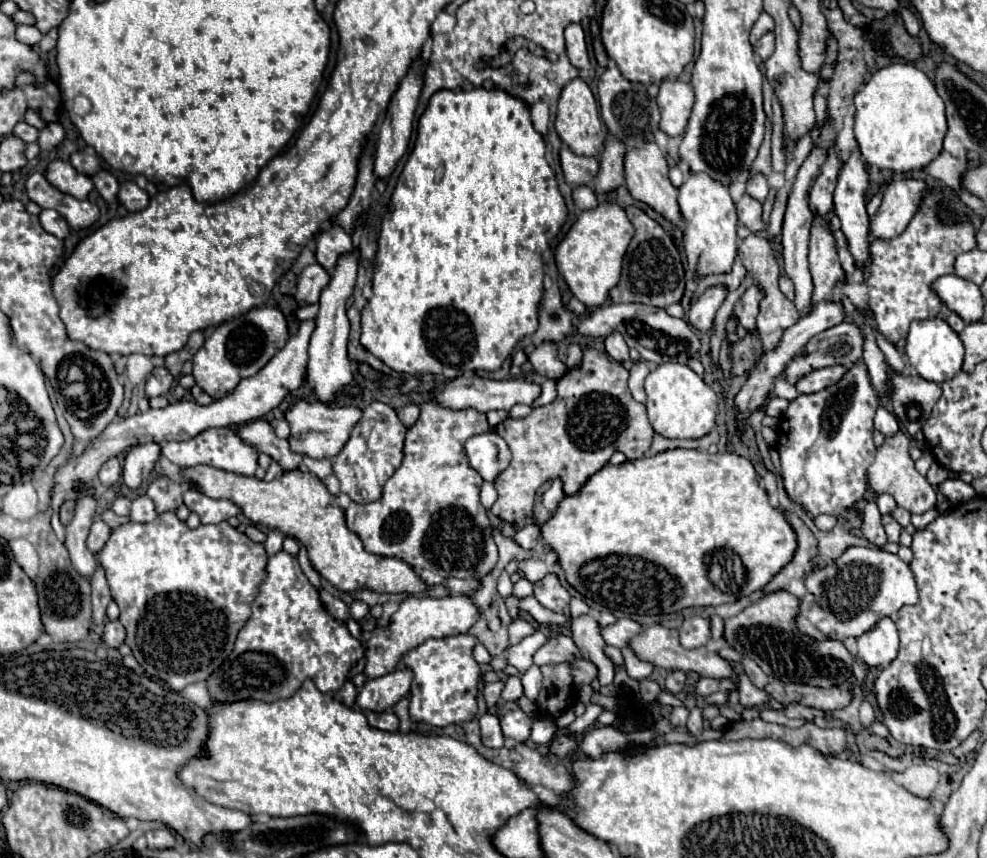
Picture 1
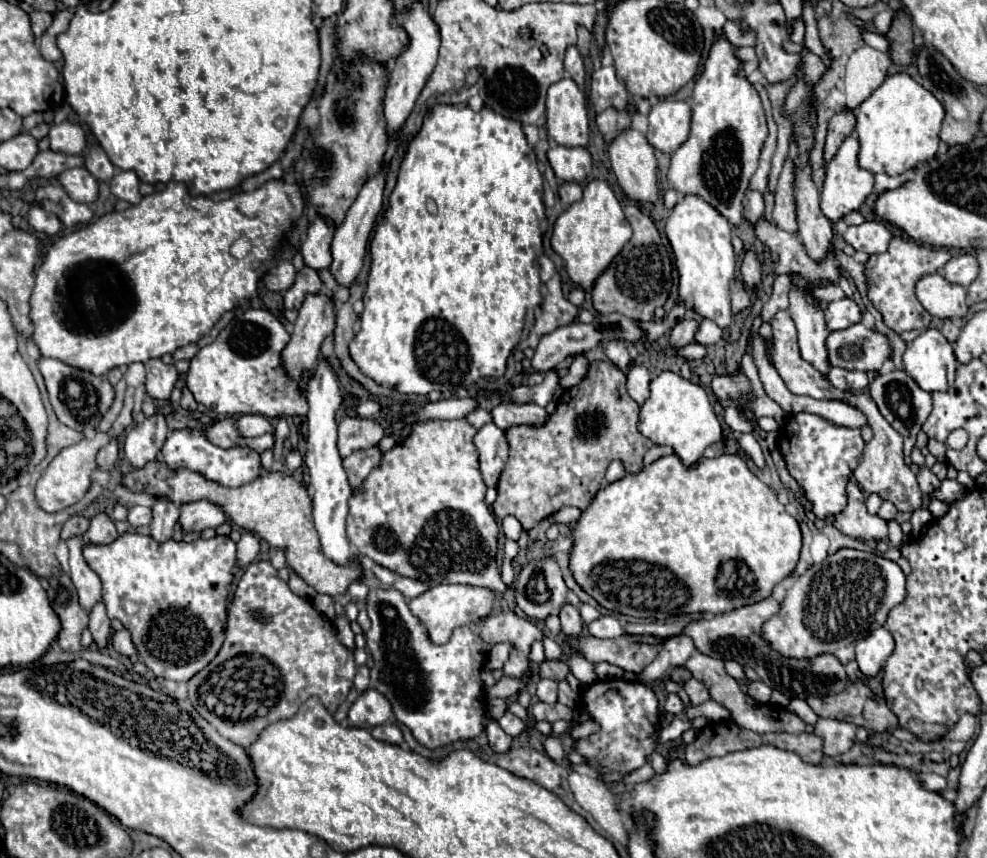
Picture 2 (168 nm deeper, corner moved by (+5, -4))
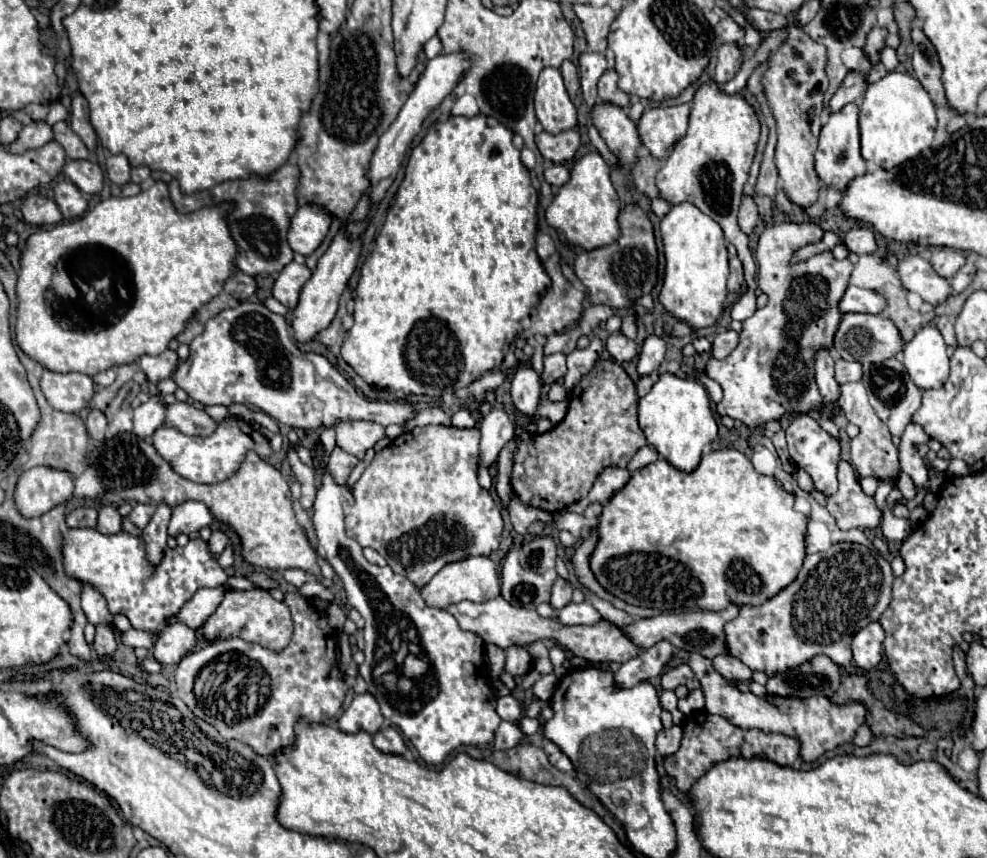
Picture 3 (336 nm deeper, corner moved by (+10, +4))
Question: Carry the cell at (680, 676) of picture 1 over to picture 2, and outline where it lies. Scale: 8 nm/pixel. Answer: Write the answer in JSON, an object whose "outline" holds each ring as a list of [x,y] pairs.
{"outline":[[[670,693],[670,695],[666,697],[664,711],[668,711],[668,713],[674,713],[674,715],[680,715],[680,713],[682,713],[682,709],[684,709],[684,703],[682,703],[682,699],[680,699],[676,693]]]}

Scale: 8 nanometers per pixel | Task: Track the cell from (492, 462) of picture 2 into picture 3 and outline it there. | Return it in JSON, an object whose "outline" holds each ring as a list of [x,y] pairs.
{"outline":[[[493,407],[481,421],[481,467],[489,467],[497,461],[503,445],[513,439],[515,423],[503,407]]]}

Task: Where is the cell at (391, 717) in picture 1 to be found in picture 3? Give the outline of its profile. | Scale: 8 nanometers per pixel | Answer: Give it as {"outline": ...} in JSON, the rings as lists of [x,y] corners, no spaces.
{"outline":[[[387,727],[387,729],[381,729],[379,733],[375,733],[375,735],[373,735],[373,743],[375,743],[375,747],[377,747],[381,753],[405,755],[405,751],[407,751],[401,733],[399,733],[397,729],[393,729],[393,727]]]}

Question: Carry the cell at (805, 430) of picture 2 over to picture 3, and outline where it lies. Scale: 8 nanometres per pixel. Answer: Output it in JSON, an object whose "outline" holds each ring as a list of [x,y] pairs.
{"outline":[[[809,415],[795,417],[789,423],[789,427],[785,429],[785,433],[787,433],[789,453],[791,453],[793,461],[795,461],[795,465],[805,469],[813,477],[817,491],[821,491],[823,495],[833,495],[833,491],[837,491],[837,463],[841,459],[841,443],[839,443],[839,439],[825,433],[821,429],[821,425]]]}

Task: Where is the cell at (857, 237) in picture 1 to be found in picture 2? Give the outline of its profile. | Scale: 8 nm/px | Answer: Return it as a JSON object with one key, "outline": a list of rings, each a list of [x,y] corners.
{"outline":[[[846,137],[844,143],[840,145],[836,157],[826,165],[826,177],[822,185],[822,213],[830,221],[840,221],[844,215],[852,213],[854,209],[860,209],[860,205],[866,201],[866,197],[872,193],[874,187],[874,175],[862,167],[858,167],[856,161],[858,155],[858,141],[854,137]]]}

